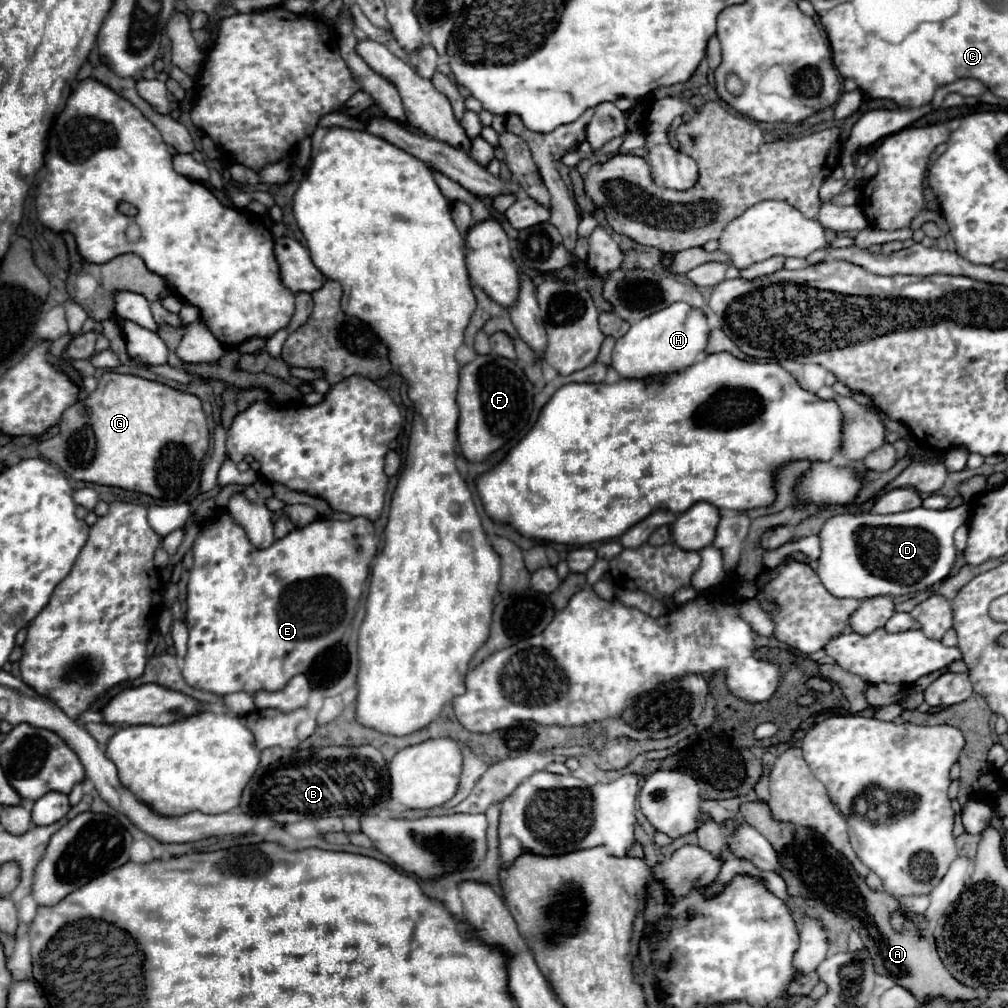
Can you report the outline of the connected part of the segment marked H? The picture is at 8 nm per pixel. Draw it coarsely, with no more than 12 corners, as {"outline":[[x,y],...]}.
{"outline":[[675,302],[617,340],[621,378],[679,372],[703,356],[703,310]]}

